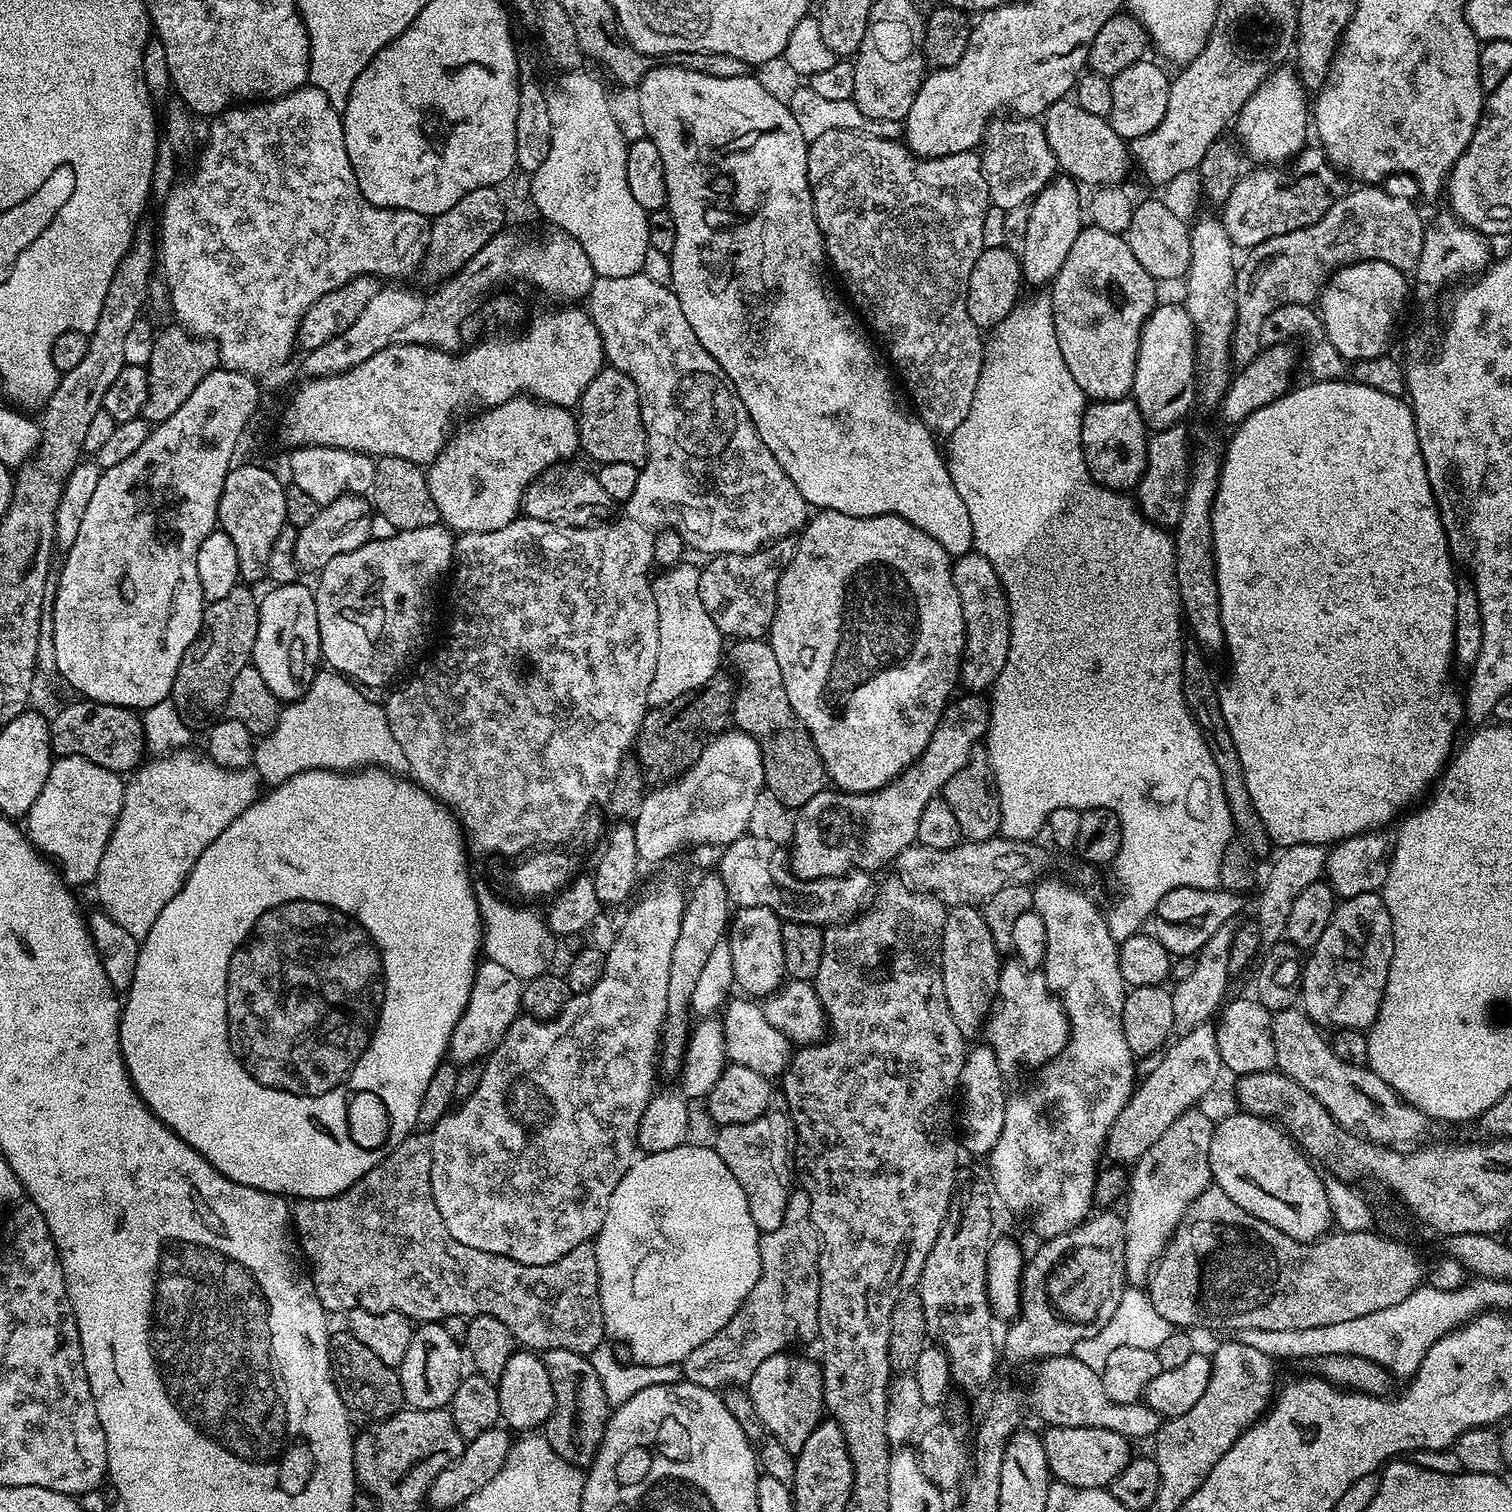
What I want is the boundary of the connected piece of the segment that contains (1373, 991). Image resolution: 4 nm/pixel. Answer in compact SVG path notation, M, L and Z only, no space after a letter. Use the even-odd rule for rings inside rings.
M1367 892L1349 900L1340 900L1326 930L1322 930L1322 938L1318 938L1316 945L1307 953L1306 963L1302 968L1300 981L1302 1007L1312 1019L1312 1023L1325 1029L1330 1028L1328 1030L1347 1028L1364 1030L1372 1025L1376 1021L1384 997L1388 967L1393 954L1392 919L1390 910L1386 910L1384 905L1383 895L1380 892Z

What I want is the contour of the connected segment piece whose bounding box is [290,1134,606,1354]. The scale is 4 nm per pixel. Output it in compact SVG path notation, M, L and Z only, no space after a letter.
M413 1134L405 1138L374 1170L362 1174L354 1186L337 1196L300 1198L291 1205L290 1220L298 1237L298 1248L310 1269L312 1289L325 1313L347 1314L355 1308L401 1312L413 1322L443 1322L450 1315L493 1316L510 1330L517 1345L528 1350L557 1348L590 1354L605 1343L595 1243L574 1246L570 1254L542 1266L514 1262L486 1250L474 1250L474 1246L462 1246L446 1230L446 1222L438 1214L430 1178L432 1149L422 1137Z

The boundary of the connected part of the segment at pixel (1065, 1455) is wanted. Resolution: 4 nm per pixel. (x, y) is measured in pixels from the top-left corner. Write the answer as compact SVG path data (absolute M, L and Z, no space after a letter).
M1045 1427L1042 1432L1048 1471L1061 1484L1108 1488L1134 1458L1129 1438L1110 1429Z

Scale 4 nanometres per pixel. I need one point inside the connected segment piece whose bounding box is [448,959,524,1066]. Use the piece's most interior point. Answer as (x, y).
(495, 1001)

